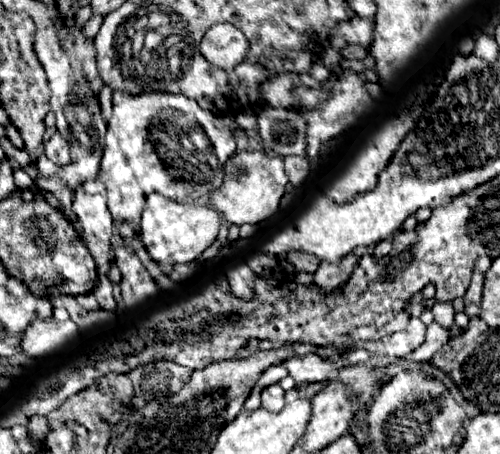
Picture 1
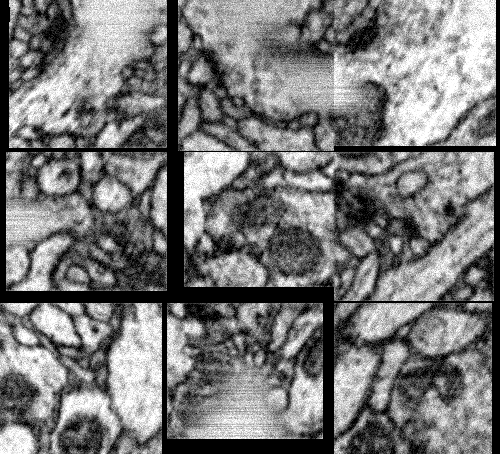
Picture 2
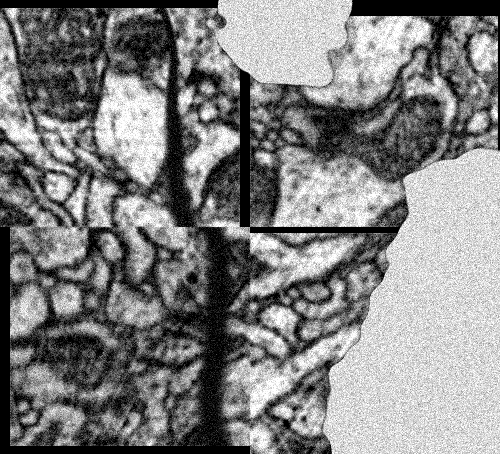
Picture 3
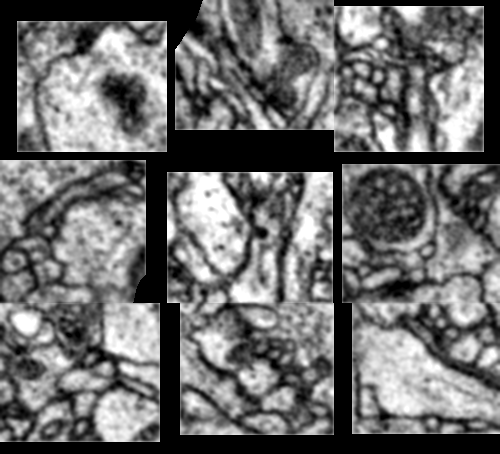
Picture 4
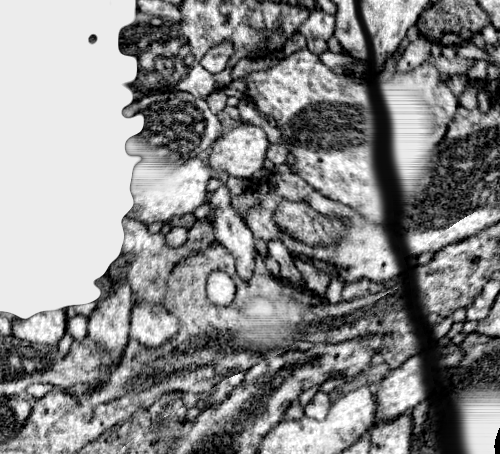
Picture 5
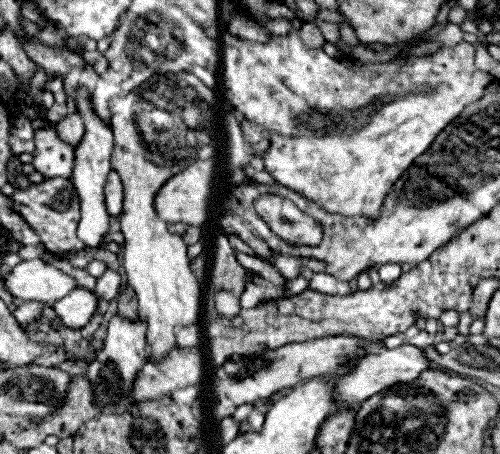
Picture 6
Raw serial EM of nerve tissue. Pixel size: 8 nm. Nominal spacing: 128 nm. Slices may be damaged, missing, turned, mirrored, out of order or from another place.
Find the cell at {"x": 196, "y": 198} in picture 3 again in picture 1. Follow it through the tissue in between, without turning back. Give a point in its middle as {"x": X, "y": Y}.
{"x": 255, "y": 184}

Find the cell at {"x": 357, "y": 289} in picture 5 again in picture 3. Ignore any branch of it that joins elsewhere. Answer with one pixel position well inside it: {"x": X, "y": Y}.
{"x": 309, "y": 311}

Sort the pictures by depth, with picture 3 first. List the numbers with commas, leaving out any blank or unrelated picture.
3, 1, 5, 6, 4, 2

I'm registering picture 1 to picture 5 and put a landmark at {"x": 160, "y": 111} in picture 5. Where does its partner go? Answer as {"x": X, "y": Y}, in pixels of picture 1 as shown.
{"x": 163, "y": 123}

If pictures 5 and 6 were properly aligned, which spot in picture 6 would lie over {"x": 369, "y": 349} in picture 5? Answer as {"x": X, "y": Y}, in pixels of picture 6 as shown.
{"x": 298, "y": 366}

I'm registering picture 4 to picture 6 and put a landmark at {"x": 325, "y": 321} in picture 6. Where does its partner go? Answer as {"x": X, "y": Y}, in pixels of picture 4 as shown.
{"x": 289, "y": 286}

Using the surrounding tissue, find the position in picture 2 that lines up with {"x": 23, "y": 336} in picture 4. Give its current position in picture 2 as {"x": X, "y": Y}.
{"x": 267, "y": 266}

